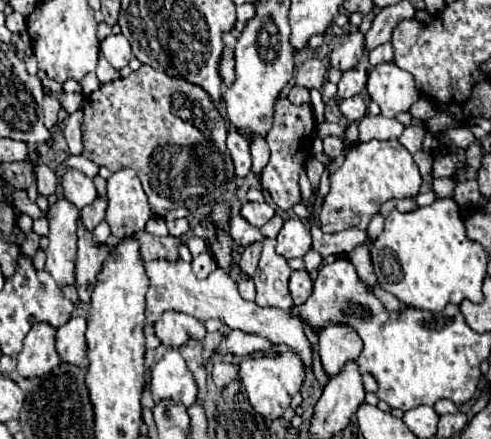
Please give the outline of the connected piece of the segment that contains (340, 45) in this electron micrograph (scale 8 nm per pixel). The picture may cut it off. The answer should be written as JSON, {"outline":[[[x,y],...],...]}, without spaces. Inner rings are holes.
{"outline":[[[347,33],[343,37],[333,37],[329,41],[329,63],[341,73],[353,69],[363,55],[363,33]]]}

